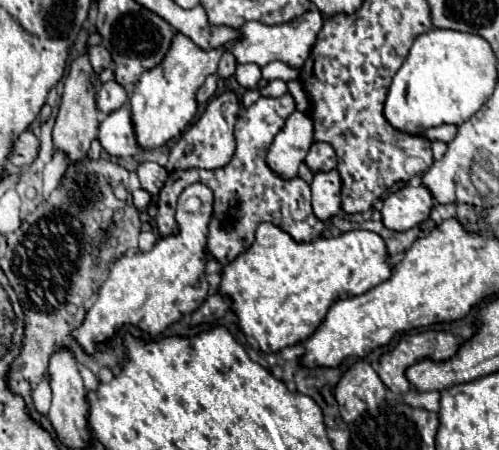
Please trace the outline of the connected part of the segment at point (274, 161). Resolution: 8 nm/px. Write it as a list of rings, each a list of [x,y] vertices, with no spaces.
[[[294,111],[268,151],[268,165],[284,179],[298,175],[298,165],[306,159],[312,145],[312,119],[300,111]]]

